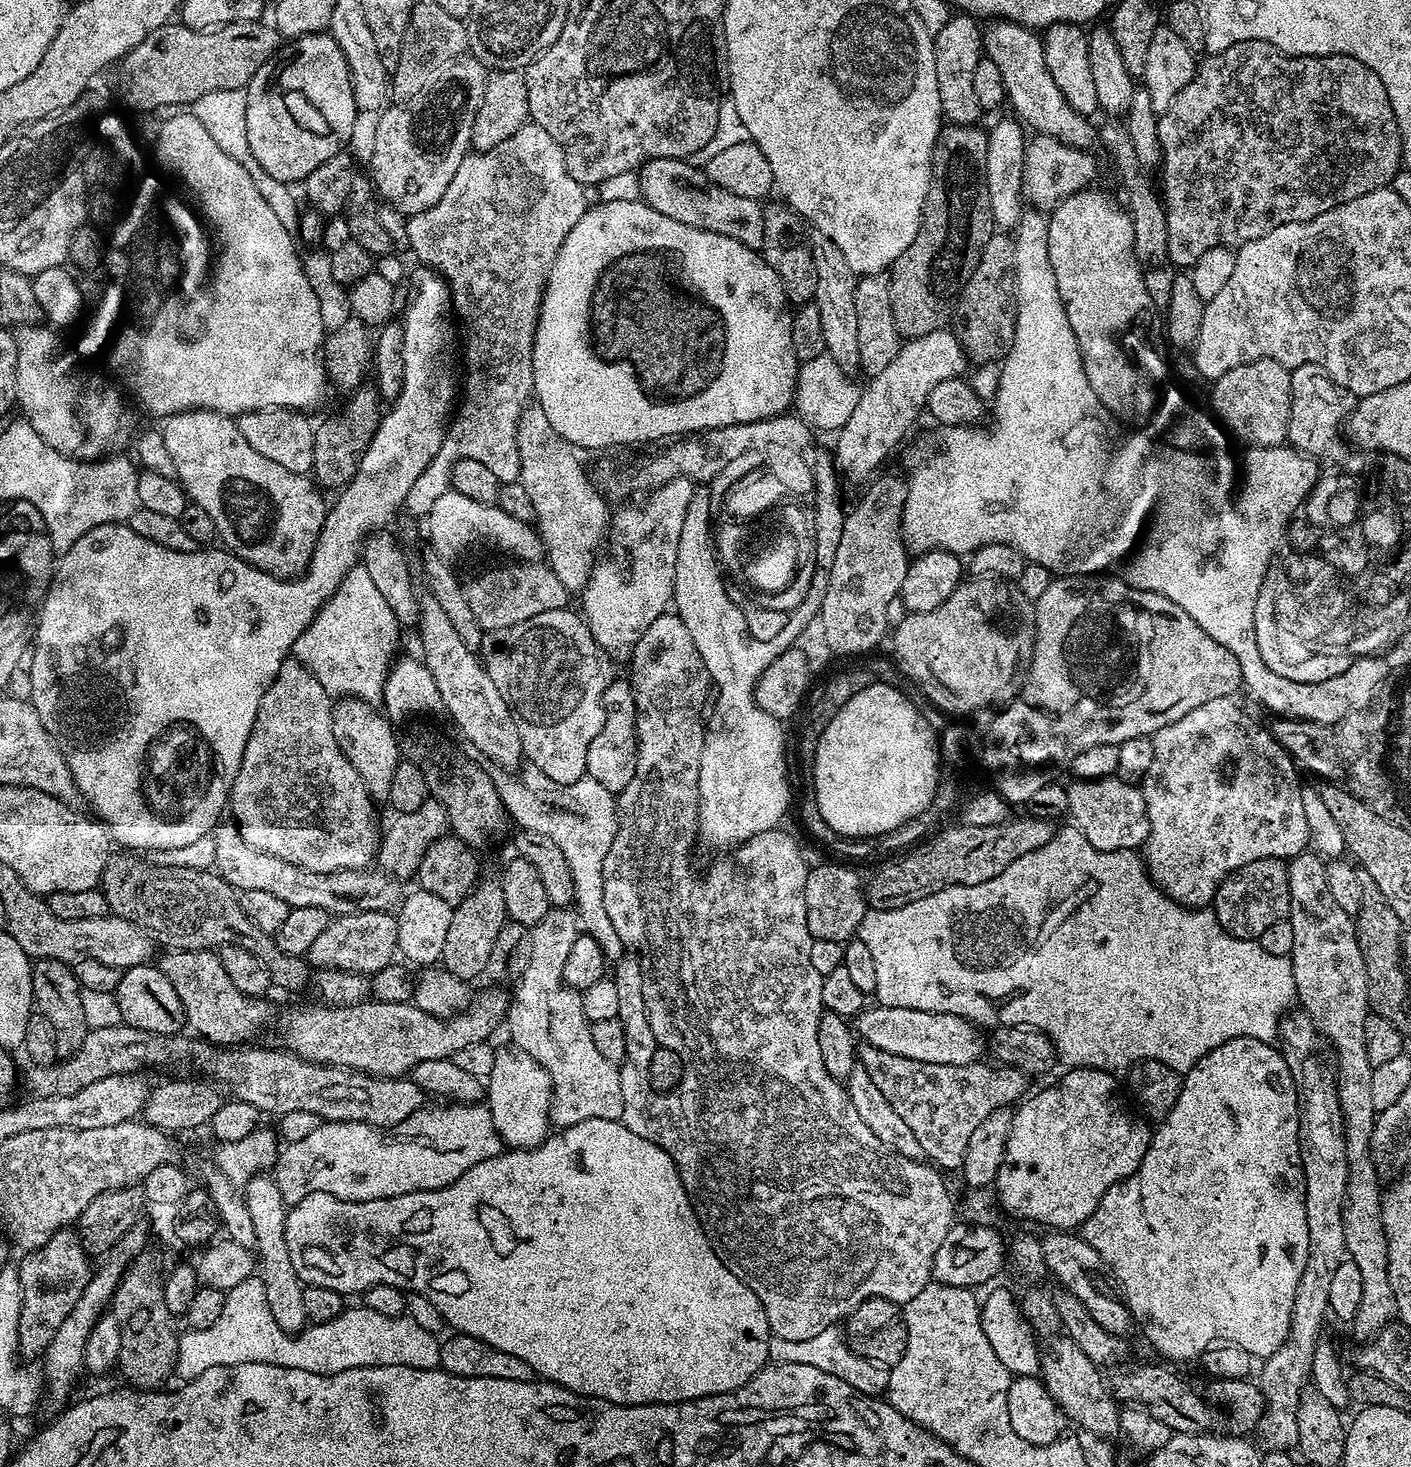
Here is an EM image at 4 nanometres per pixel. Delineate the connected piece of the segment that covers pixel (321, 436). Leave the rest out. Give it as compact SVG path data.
M361 386L347 397L348 405L337 420L324 420L321 424L315 425L314 462L311 475L321 489L342 490L352 481L360 465L362 454L370 446L376 431L380 428L382 400L375 387L368 387Z

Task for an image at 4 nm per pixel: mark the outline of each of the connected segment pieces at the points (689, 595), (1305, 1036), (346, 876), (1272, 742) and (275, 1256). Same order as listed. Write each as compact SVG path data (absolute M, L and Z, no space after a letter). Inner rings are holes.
M697 503L686 514L686 526L682 526L682 542L678 542L674 612L684 623L686 630L690 630L690 638L694 638L694 646L698 646L698 654L702 654L702 662L706 662L706 670L714 685L714 703L706 720L698 774L698 836L712 848L732 850L745 840L777 827L781 823L779 820L788 812L788 764L784 761L784 732L780 729L783 727L781 721L766 714L756 705L756 684L770 662L774 662L774 658L781 656L787 648L793 647L799 641L796 639L809 630L813 622L808 616L815 621L818 608L804 608L804 616L800 616L800 620L792 620L792 624L788 624L788 628L780 632L780 640L776 640L776 644L756 644L756 640L748 640L748 632L744 632L744 620L740 620L740 612L736 612L736 608L732 608L732 604L724 600L724 592L720 592L720 579L716 577L716 568L712 568L710 538L704 536L708 525L708 508Z
M1303 1010L1289 1011L1280 1019L1280 1035L1278 1037L1280 1053L1284 1055L1286 1066L1294 1078L1296 1087L1296 1105L1300 1111L1300 1161L1304 1171L1304 1201L1306 1202L1306 1230L1310 1234L1310 1246L1306 1266L1302 1270L1302 1278L1298 1278L1298 1290L1294 1290L1294 1310L1292 1325L1288 1336L1274 1350L1274 1354L1263 1357L1258 1375L1258 1383L1264 1395L1264 1413L1258 1422L1255 1435L1260 1436L1259 1443L1265 1449L1282 1448L1292 1450L1298 1442L1298 1410L1300 1395L1309 1383L1312 1375L1312 1359L1317 1344L1321 1343L1320 1331L1324 1328L1324 1318L1329 1317L1330 1281L1338 1271L1338 1266L1347 1257L1346 1233L1342 1231L1342 1210L1348 1185L1348 1163L1346 1162L1346 1142L1344 1141L1344 1118L1338 1094L1336 1093L1336 1070L1334 1053L1327 1038L1314 1026L1314 1022Z
M232 822L217 824L214 835L214 870L230 887L240 892L267 890L285 900L289 909L318 906L318 910L326 910L332 918L349 916L351 912L395 913L406 895L405 889L400 889L403 888L401 881L395 876L371 867L337 872L311 872L302 870L302 866L282 862L282 858L274 858L274 854L266 854L250 846L250 842L242 838L240 829Z
M1231 696L1214 698L1214 702L1206 702L1203 706L1198 706L1198 710L1190 710L1190 714L1178 718L1178 722L1170 722L1170 726L1162 726L1162 730L1158 730L1150 738L1154 746L1154 762L1150 762L1150 770L1142 781L1142 791L1148 803L1148 837L1142 845L1142 859L1152 881L1171 900L1187 908L1209 907L1215 901L1216 891L1220 889L1222 881L1234 870L1246 866L1246 862L1254 862L1258 858L1284 860L1297 856L1299 852L1303 852L1309 847L1306 814L1302 811L1302 794L1300 793L1302 781L1296 777L1296 772L1298 773L1296 761L1288 755L1286 749L1277 742L1267 727L1259 728L1235 704L1236 702Z
M271 1175L255 1176L243 1185L244 1205L250 1210L250 1222L254 1222L256 1238L255 1251L258 1255L258 1279L266 1286L266 1302L270 1302L270 1310L274 1314L274 1322L282 1326L289 1334L303 1332L309 1323L304 1305L305 1285L294 1270L294 1262L290 1262L290 1250L286 1247L286 1218L289 1205L282 1198L282 1190L278 1190L275 1179Z

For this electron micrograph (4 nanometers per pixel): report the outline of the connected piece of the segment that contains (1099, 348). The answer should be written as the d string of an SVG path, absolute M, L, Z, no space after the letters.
M1092 191L1075 192L1073 196L1062 201L1058 207L1051 209L1048 216L1050 266L1054 266L1054 278L1058 278L1058 294L1062 294L1062 306L1066 306L1066 318L1070 318L1070 326L1074 329L1074 338L1078 338L1078 350L1082 354L1082 366L1086 370L1086 378L1090 382L1090 387L1094 389L1094 394L1098 394L1098 402L1102 402L1102 406L1106 406L1106 410L1110 410L1117 420L1129 422L1128 420L1136 420L1139 416L1151 417L1155 409L1158 389L1165 383L1164 375L1168 372L1168 364L1164 361L1166 336L1162 331L1161 317L1160 320L1156 317L1158 315L1156 303L1150 298L1150 290L1146 290L1144 275L1138 266L1138 258L1134 254L1134 226L1131 216L1121 205L1119 208L1106 193Z

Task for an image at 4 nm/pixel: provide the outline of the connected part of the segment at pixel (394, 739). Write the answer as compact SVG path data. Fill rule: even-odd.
M340 698L332 705L332 725L334 742L350 760L350 766L358 770L362 782L368 787L368 793L377 802L387 801L390 794L390 781L394 779L394 770L398 770L401 757L401 741L394 729L393 721L379 707L351 698Z

